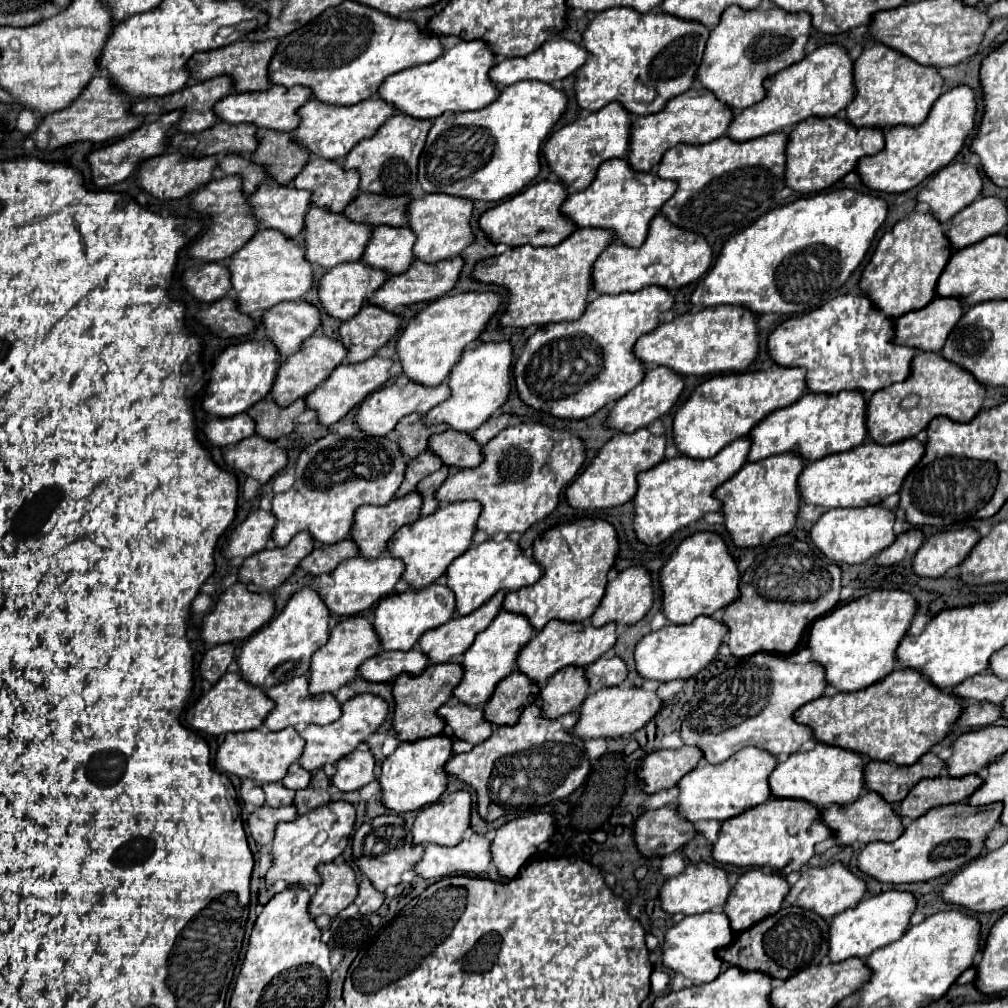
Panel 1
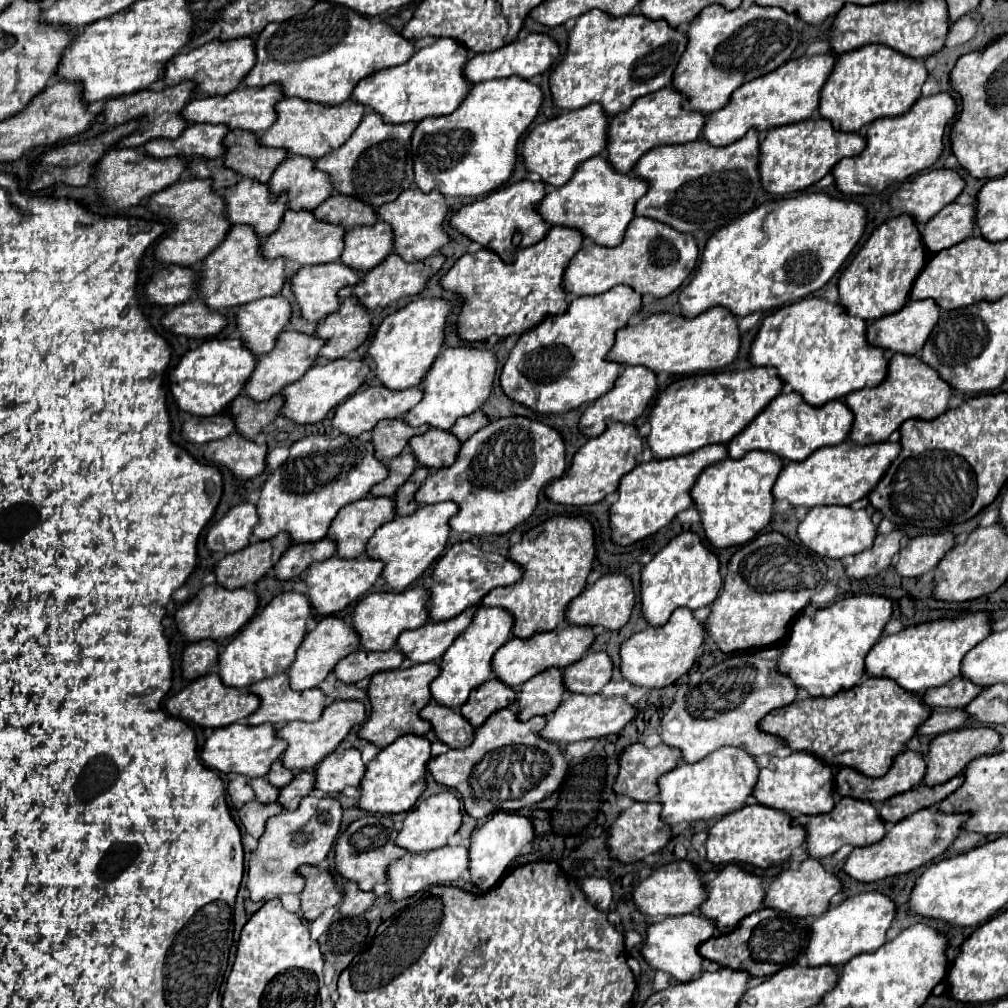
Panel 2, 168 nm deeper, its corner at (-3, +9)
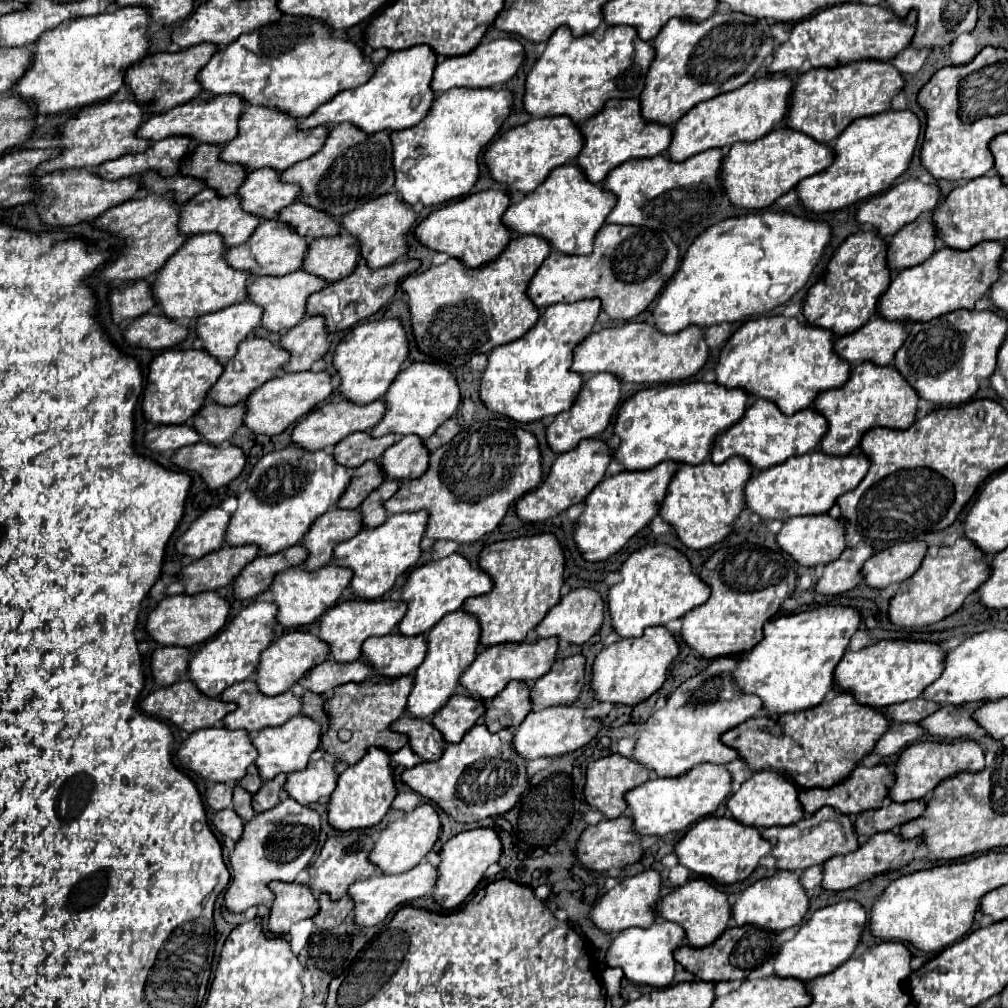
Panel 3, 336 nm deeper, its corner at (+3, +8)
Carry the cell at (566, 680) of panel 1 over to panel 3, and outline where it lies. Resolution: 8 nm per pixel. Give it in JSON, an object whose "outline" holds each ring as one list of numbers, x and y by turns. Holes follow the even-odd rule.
{"outline":[[522,680,510,682,498,696,486,706,484,724,490,732,500,732,504,728,516,728,532,710,530,684]]}

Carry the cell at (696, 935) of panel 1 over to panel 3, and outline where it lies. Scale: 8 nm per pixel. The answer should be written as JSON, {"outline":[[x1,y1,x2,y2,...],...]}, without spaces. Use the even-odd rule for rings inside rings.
{"outline":[[656,920,650,928,628,928,620,936,616,936,606,954,606,964,610,968,620,968,630,982,666,988,672,984,676,974,674,950,684,942,686,942,684,928,680,928,676,922]]}

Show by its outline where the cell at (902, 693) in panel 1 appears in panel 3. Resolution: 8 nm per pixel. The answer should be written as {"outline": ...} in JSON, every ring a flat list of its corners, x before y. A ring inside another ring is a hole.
{"outline":[[838,692,832,700,824,700,816,708,780,714,778,718,754,716,750,720,742,722,740,726,728,730,722,736,722,742,726,746,736,748,740,752,740,758,744,758,754,772,772,768,772,770,784,772,802,788,814,788,814,786,830,788,832,784,838,784,840,780,846,780,852,774,852,770,870,754,870,750,874,750,876,742,884,736,884,732,888,728,890,728,890,720,880,708,858,704,854,694,850,694,850,692]]}

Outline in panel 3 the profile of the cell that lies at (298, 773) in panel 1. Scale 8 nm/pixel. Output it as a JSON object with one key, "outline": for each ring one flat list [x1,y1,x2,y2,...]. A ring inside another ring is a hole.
{"outline":[[250,766,250,772,244,776,244,780,240,782,248,792,252,792,252,794,256,794,260,788,262,788,262,784,264,784,264,780,260,778,260,774,258,774,258,768,256,766]]}

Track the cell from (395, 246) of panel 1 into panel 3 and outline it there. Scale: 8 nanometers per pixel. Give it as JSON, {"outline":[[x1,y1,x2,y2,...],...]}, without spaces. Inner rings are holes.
{"outline":[[338,234,314,240,306,254,302,270,326,278,328,282,342,280,354,272,360,260,358,240,350,234]]}

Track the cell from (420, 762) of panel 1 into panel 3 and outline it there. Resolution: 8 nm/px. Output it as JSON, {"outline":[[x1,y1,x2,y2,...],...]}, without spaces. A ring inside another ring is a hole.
{"outline":[[370,748,366,756,350,766,346,772,338,778,338,788,330,796,328,806,328,822,336,830,354,830,354,828,370,828,380,824,380,820,386,816,386,812,392,806,392,800,398,794,396,780,394,780,394,766,392,766,392,754,386,748]]}

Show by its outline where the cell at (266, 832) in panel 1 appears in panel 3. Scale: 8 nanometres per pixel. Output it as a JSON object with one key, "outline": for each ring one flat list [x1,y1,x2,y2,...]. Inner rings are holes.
{"outline":[[226,808,226,810,216,812,216,816,214,816,214,826,216,826,222,834,226,834,226,836,230,836,234,842,238,842,238,840,242,838,242,832,244,832,246,822,244,822,232,808]]}

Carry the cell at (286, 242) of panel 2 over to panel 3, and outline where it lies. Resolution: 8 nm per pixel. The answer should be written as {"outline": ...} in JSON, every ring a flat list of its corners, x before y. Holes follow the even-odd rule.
{"outline":[[262,220,260,228,242,246,234,246,226,252,226,260,232,268,248,270,254,276,282,276,302,268,306,252,310,248,308,238,300,236,290,228,290,224,280,224,280,220]]}

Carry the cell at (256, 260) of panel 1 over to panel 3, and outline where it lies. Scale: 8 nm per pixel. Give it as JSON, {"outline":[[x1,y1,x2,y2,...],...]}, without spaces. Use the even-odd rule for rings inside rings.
{"outline":[[194,234,188,242,166,262,166,266,158,272,152,282,152,290,156,290,156,304,168,318,198,318,202,314,210,314,214,310,222,310,230,304,244,302,248,298,248,280,250,272,242,272,232,268,226,262,226,250,220,234]]}

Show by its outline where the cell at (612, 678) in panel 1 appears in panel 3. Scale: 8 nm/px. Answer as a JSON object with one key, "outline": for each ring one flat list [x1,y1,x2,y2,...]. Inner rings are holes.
{"outline":[[570,656,562,664,532,684,534,708,548,708,556,704,572,704,586,686,586,658]]}

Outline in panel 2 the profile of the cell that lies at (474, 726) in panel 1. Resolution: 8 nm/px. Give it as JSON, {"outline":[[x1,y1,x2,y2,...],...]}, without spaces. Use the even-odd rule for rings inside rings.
{"outline":[[430,701,422,711,420,719,428,721,436,737,446,743,450,749,464,749,472,743,474,727,456,711,444,705]]}

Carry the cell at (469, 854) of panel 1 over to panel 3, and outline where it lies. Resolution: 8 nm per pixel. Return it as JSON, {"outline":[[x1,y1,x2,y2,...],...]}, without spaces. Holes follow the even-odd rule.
{"outline":[[428,860,420,862,408,872,402,874,378,874,374,878,358,880,354,886,350,886,350,896,354,898,354,920,358,926,374,926,378,922,384,922,390,912,396,912,404,904,418,900,422,896,430,896,434,892,434,882,438,880,438,866,430,864]]}

